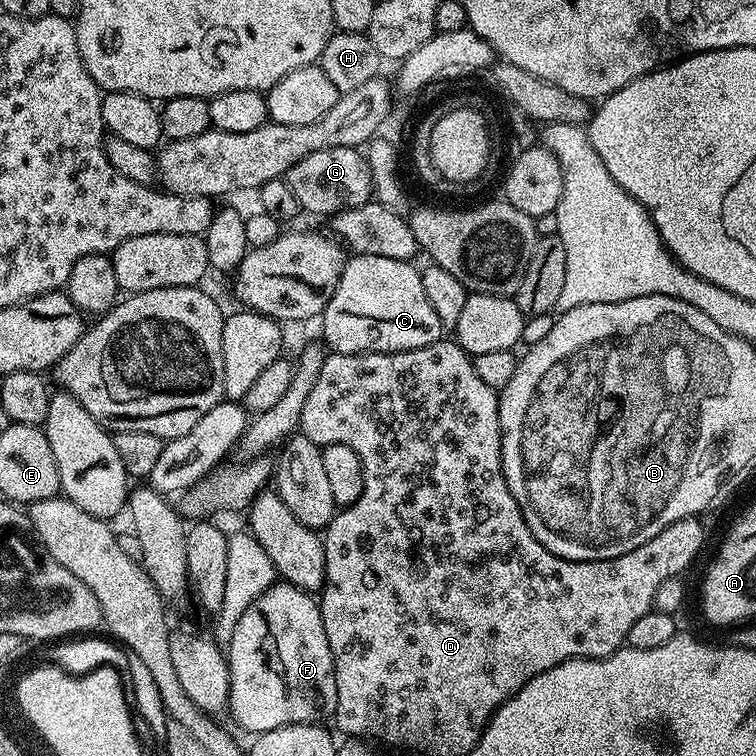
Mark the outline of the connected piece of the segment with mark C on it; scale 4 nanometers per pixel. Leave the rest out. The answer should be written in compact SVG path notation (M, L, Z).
M353 255L345 263L342 278L323 310L323 343L332 352L354 354L355 352L405 352L433 344L434 341L441 339L442 329L438 322L438 314L434 314L434 309L431 308L425 292L422 291L422 278L414 265L415 263L394 258Z

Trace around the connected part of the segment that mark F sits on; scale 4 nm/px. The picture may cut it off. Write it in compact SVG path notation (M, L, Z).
M277 582L271 584L269 588L263 589L260 595L253 599L252 604L238 618L234 626L234 634L226 646L228 658L228 669L230 670L230 694L228 695L228 708L232 716L251 734L269 732L275 728L280 728L283 724L314 724L324 722L324 719L335 717L336 703L338 702L338 690L336 689L336 671L334 662L330 654L330 642L326 642L326 626L322 626L322 614L317 597L310 592L304 592L298 586L287 582Z

